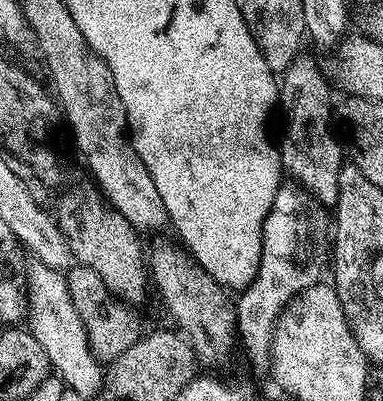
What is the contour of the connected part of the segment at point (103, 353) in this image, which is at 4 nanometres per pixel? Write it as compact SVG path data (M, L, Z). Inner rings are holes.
M75 266L66 273L66 278L73 306L77 306L77 314L81 314L81 322L87 331L93 354L98 360L101 362L115 360L139 341L144 328L138 314L135 313L138 311L114 296L101 278L101 274L97 274L97 270L86 266Z

